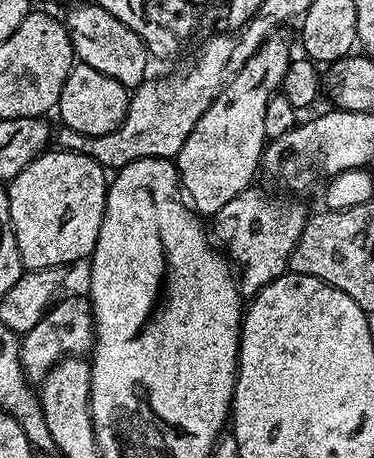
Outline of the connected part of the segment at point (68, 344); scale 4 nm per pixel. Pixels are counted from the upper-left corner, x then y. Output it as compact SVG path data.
M62 295L49 308L43 318L39 318L39 322L35 322L33 329L20 337L21 365L24 366L25 374L29 377L30 381L40 382L64 357L76 356L81 358L93 351L93 310L89 303L88 295L64 296Z

